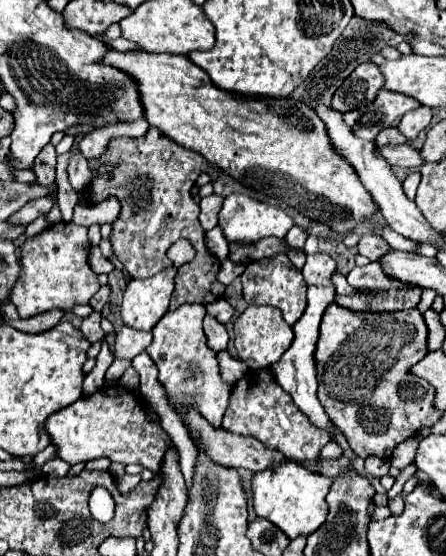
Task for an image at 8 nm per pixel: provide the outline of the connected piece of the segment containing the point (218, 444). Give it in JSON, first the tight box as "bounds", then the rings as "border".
{"bounds":[188,411,288,471],"border":[[[190,411],[188,413],[188,427],[194,429],[190,431],[194,437],[200,437],[198,441],[204,443],[204,449],[206,453],[218,463],[218,465],[224,465],[224,467],[244,467],[244,469],[250,469],[250,471],[264,471],[268,467],[276,467],[280,465],[282,461],[288,461],[288,457],[284,457],[282,453],[276,453],[276,449],[268,449],[268,445],[256,441],[254,437],[244,437],[244,435],[236,435],[236,433],[230,433],[226,429],[214,429],[208,421],[204,421],[196,411]]]}

